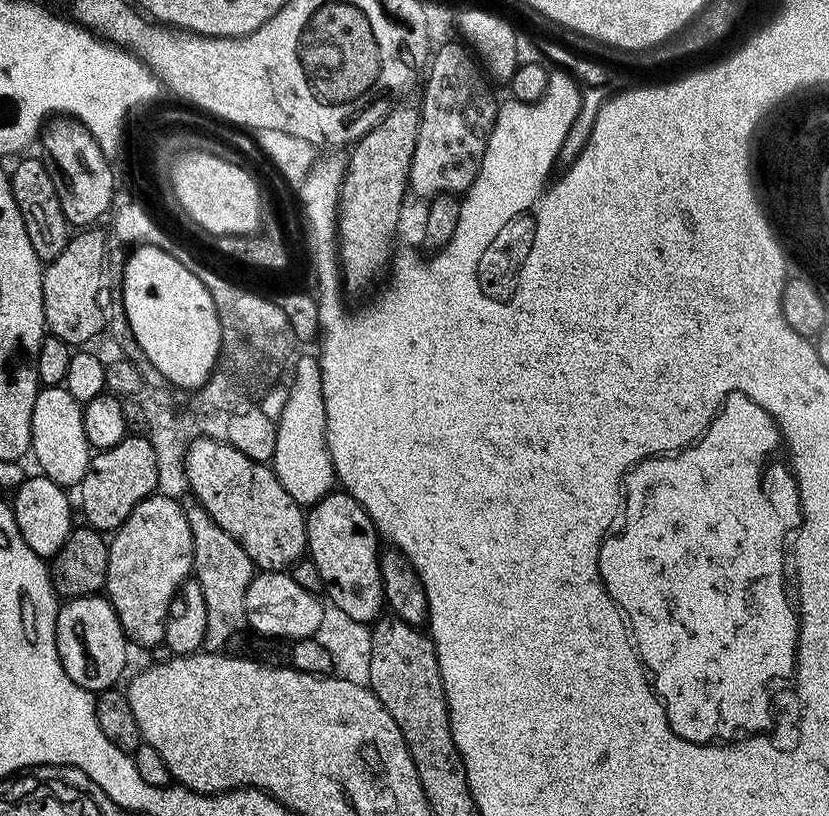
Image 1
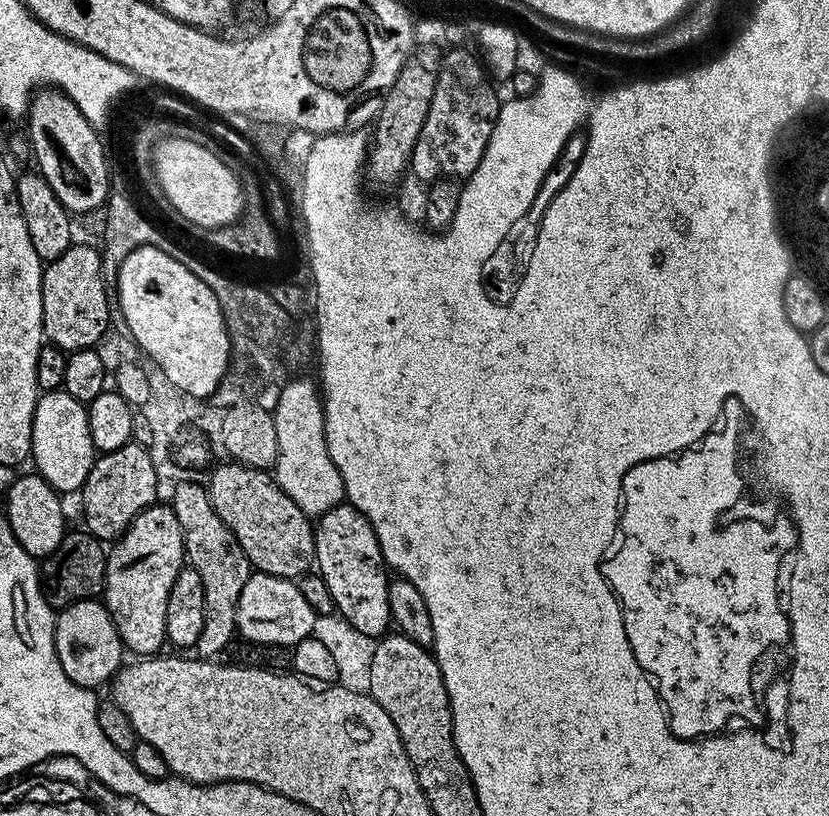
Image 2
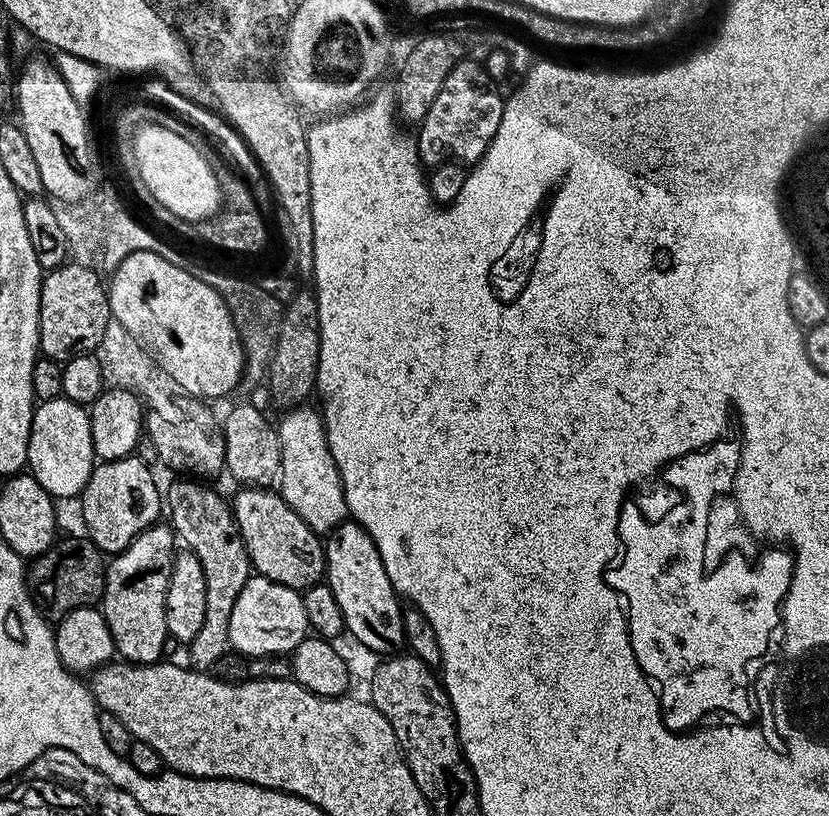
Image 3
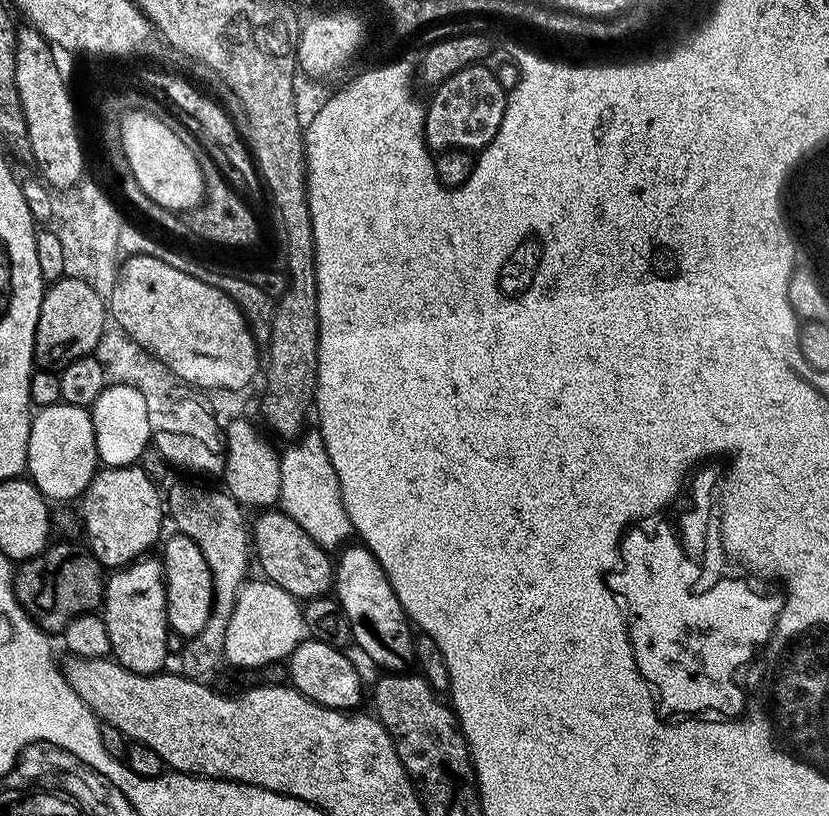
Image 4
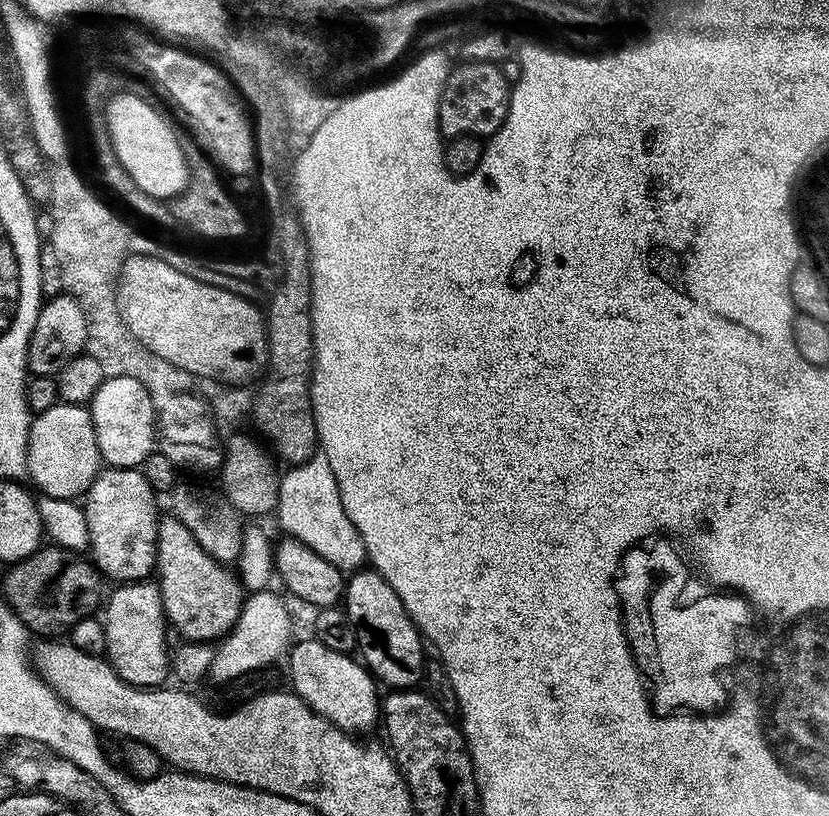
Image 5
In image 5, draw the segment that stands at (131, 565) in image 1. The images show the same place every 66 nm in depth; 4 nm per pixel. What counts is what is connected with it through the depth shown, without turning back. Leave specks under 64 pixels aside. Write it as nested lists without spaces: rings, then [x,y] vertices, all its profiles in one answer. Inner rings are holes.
[[[137,580],[134,584],[113,587],[112,597],[103,605],[102,623],[106,634],[104,652],[121,678],[136,688],[155,688],[170,676],[170,651],[163,641],[166,617],[160,590],[155,583]]]

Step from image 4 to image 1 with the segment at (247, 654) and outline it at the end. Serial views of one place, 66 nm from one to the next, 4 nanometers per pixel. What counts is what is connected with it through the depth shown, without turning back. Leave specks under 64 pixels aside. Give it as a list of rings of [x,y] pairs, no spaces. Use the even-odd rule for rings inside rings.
[[[257,571],[250,582],[250,590],[246,590],[246,624],[251,631],[261,632],[267,636],[283,636],[289,642],[315,637],[319,622],[322,621],[322,614],[325,609],[320,604],[319,595],[302,590],[298,582],[287,571],[282,572],[261,572]]]

